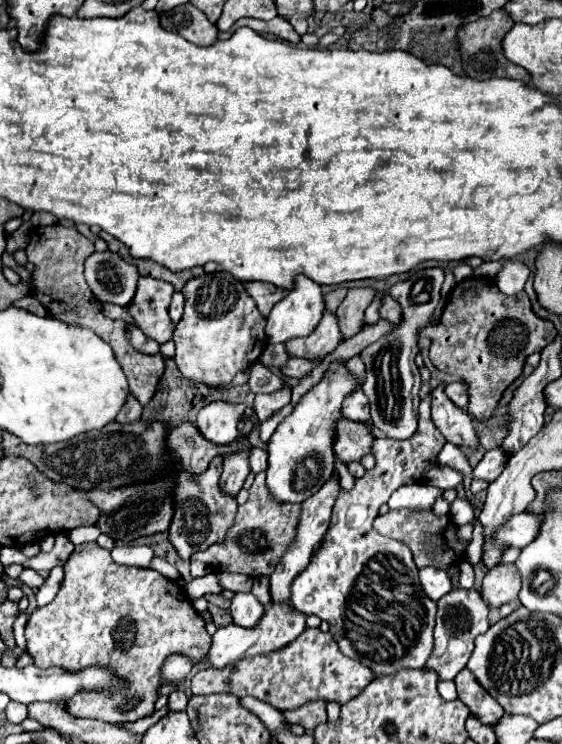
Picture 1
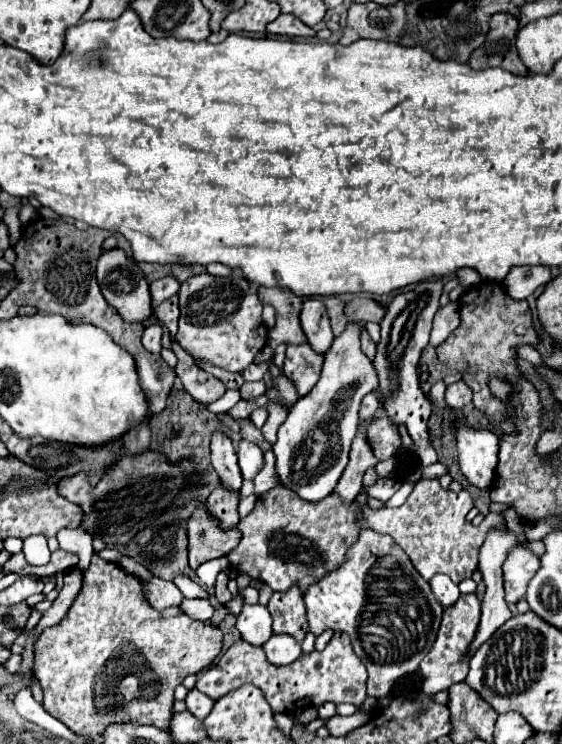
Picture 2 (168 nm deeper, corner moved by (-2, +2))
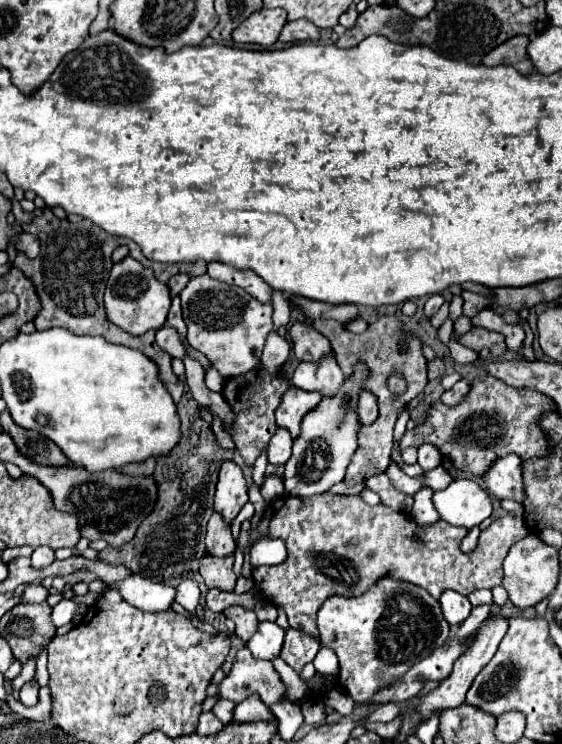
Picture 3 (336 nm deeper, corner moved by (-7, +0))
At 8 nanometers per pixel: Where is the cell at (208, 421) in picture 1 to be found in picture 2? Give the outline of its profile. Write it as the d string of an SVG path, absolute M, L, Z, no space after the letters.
M214 431L210 441L210 451L212 451L212 467L220 475L222 485L228 489L240 489L242 473L230 437L222 431Z

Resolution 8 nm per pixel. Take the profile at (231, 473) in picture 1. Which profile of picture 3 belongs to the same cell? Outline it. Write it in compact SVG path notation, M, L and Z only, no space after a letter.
M213 515L207 525L207 553L211 557L227 557L233 555L237 543L231 535L231 529L221 521L221 515Z

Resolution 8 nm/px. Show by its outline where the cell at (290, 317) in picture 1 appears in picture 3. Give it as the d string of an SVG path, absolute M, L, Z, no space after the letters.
M323 357L317 363L299 363L291 383L303 391L317 391L325 397L333 397L343 385L343 373L335 357Z

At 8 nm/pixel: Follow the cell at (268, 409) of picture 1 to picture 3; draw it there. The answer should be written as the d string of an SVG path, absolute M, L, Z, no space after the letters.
M277 429L277 433L271 437L269 447L267 447L267 461L271 465L285 465L291 457L291 435L287 433L287 429Z

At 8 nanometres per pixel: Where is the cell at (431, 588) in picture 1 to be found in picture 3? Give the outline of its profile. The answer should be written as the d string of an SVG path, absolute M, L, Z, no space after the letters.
M445 591L441 595L439 603L441 603L441 609L443 609L443 617L449 625L461 625L471 613L469 599L455 593L455 591Z

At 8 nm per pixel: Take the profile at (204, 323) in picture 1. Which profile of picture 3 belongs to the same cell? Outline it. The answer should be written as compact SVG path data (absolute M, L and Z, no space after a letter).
M209 275L193 277L179 297L189 329L189 345L201 351L225 379L243 375L259 365L265 339L273 331L273 307L269 303L261 303L241 287L215 281Z

